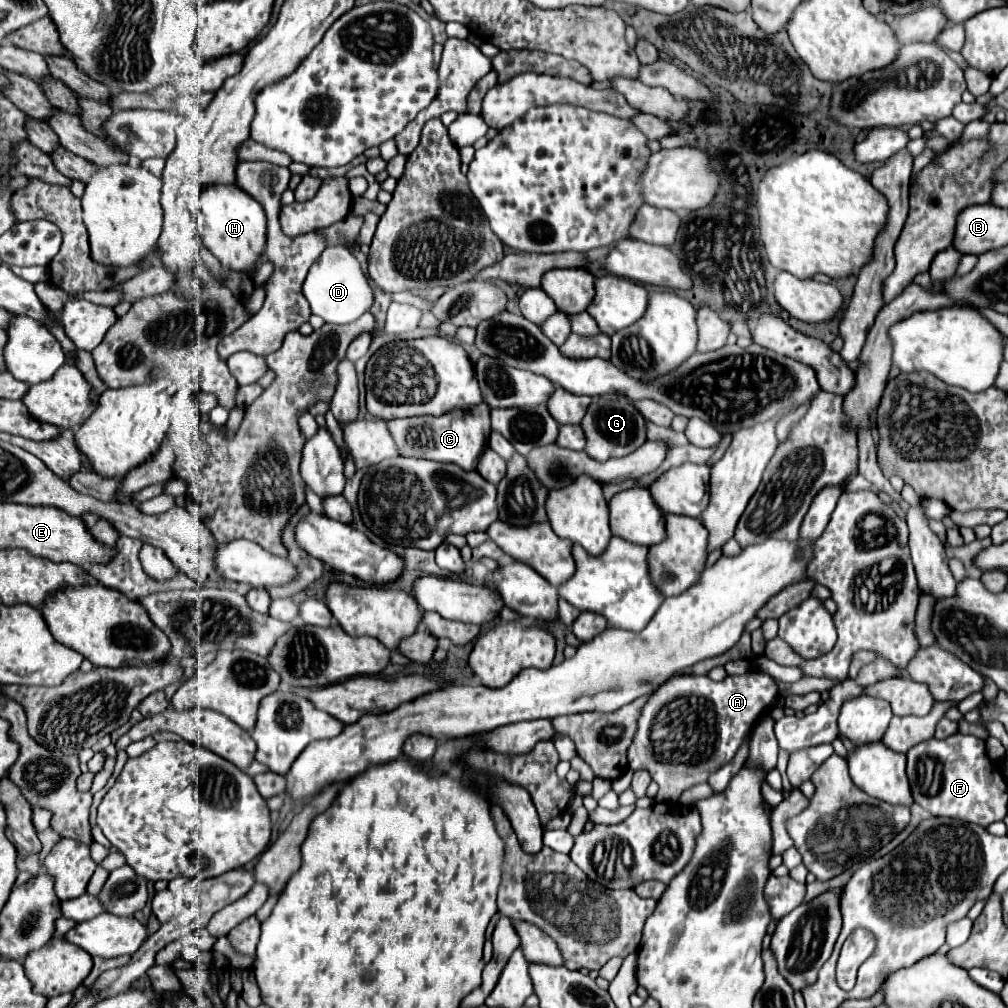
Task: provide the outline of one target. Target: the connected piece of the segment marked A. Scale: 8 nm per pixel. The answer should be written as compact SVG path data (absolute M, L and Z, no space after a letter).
M751 670L741 676L727 676L721 682L699 674L673 676L649 696L647 704L641 710L641 716L637 720L637 734L627 752L629 768L649 770L651 778L659 784L659 792L655 796L657 802L677 802L685 790L707 782L713 772L733 760L733 756L741 748L741 742L745 742L749 730L755 726L757 718L767 714L767 708L771 710L779 696L781 694L777 682L763 670Z

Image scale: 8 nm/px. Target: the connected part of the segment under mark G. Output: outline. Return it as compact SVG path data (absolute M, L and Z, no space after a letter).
M593 398L581 426L587 436L585 452L593 460L599 460L599 462L605 462L609 458L627 456L627 454L635 452L637 448L641 448L647 440L645 418L639 414L639 410L631 402L607 402L607 400Z

